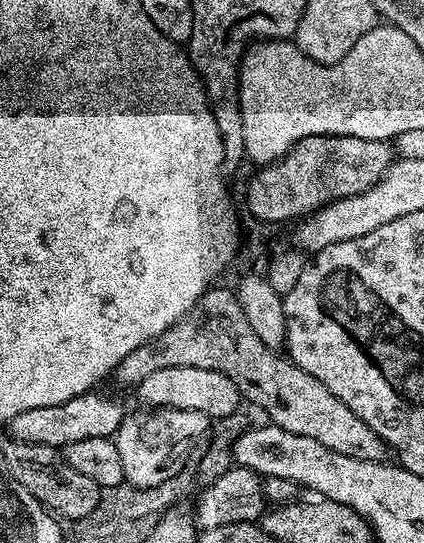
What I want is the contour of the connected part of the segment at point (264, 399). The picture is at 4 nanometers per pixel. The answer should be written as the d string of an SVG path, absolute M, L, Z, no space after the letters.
M217 288L206 289L191 311L167 327L167 331L135 347L135 351L113 370L112 380L135 387L143 383L147 375L163 371L163 367L203 367L207 371L219 371L235 383L237 392L246 402L258 405L269 416L266 418L283 427L283 431L307 435L307 439L315 439L315 443L323 443L323 447L331 447L331 451L339 451L339 455L351 455L351 459L386 460L385 441L375 435L347 403L335 399L315 375L307 375L307 371L300 369L288 356L264 346L263 340L251 329L234 290Z

